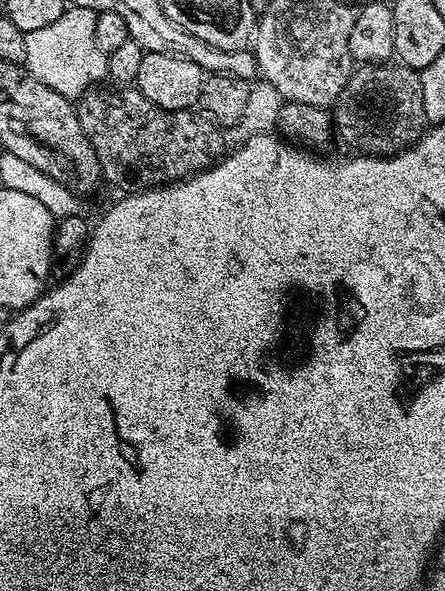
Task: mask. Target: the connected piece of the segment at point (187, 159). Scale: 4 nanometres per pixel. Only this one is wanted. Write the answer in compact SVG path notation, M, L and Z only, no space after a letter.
M92 88L78 99L75 112L83 133L93 146L97 160L100 161L102 181L106 185L123 190L119 192L135 192L140 188L165 186L172 182L179 182L182 178L190 178L200 170L215 165L223 157L224 131L216 126L206 113L195 108L190 110L157 108L157 104L150 102L138 88L99 89L103 88Z

